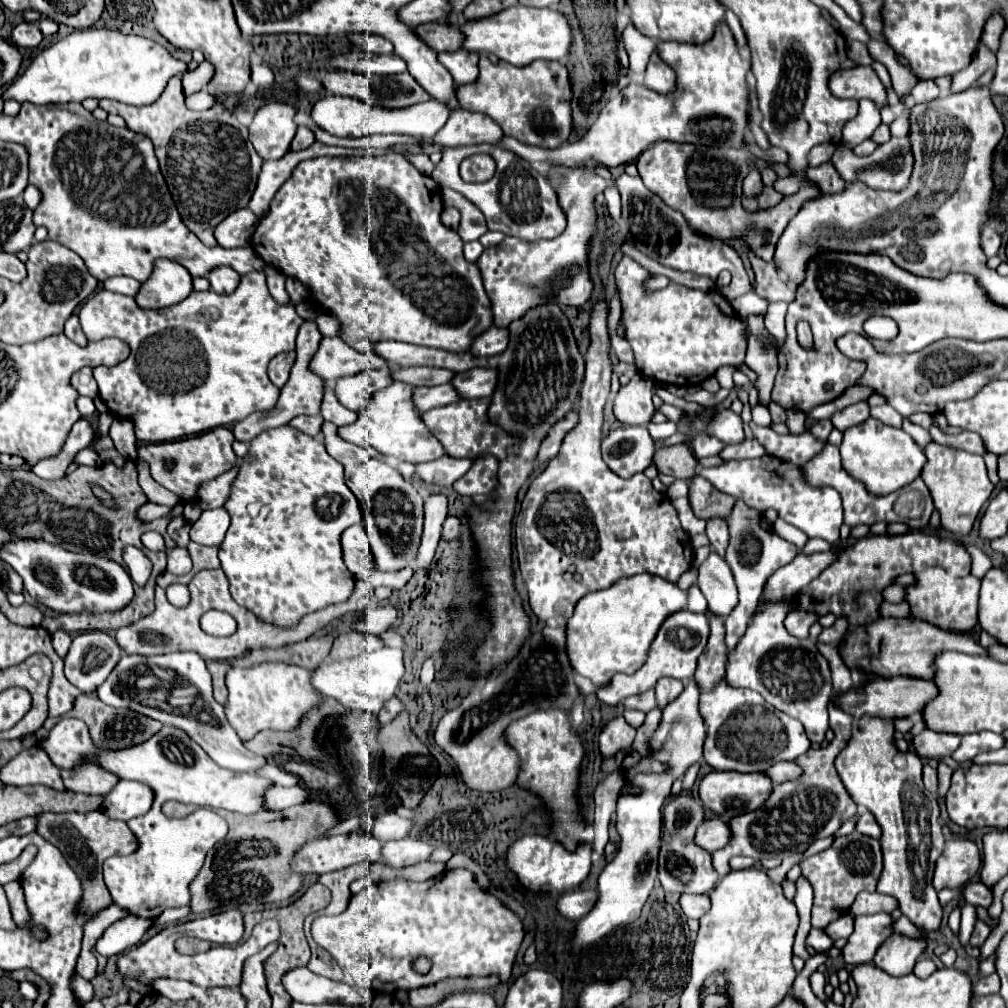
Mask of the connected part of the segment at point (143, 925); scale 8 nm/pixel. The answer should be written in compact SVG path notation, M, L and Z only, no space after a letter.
M128 914L124 920L118 920L104 932L104 936L96 942L94 950L106 958L116 956L136 946L150 926L152 926L150 920L140 920L140 916Z

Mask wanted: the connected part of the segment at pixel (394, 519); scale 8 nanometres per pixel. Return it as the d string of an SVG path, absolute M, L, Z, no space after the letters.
M324 422L324 444L332 458L340 460L346 468L346 486L356 494L360 506L364 510L364 524L368 532L368 546L376 560L376 570L402 570L412 566L418 554L420 538L422 538L422 522L424 508L418 490L408 484L400 472L386 462L372 458L364 446L356 446L338 436L338 428L334 424Z

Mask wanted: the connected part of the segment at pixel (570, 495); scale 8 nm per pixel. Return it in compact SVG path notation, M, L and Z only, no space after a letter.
M602 300L594 306L590 318L590 348L586 354L586 376L582 384L582 400L580 400L580 420L578 424L564 436L560 452L556 458L548 462L544 472L540 472L524 500L522 510L524 522L514 528L516 532L516 552L522 578L528 588L530 608L542 620L572 616L572 608L576 602L596 590L608 588L612 582L624 576L634 574L656 574L666 580L678 582L680 574L690 570L692 566L692 542L690 536L682 530L678 514L670 504L670 498L656 492L652 488L650 478L644 474L636 474L628 480L616 476L600 456L600 440L602 440L602 424L604 424L604 404L610 394L610 376L612 376L612 360L610 360L610 338L608 338L608 304Z

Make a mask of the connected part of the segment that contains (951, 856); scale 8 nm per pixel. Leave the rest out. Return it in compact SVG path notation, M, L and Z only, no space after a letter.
M946 840L942 856L936 860L934 888L960 888L980 870L980 850L972 840Z

